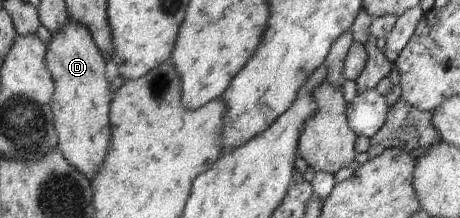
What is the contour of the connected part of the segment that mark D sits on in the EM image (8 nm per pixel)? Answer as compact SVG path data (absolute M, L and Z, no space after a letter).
M69 21L64 28L52 34L44 60L56 84L50 108L58 134L58 148L74 168L78 168L84 176L92 178L106 156L112 136L110 102L113 94L105 76L106 57L96 47L84 26Z

